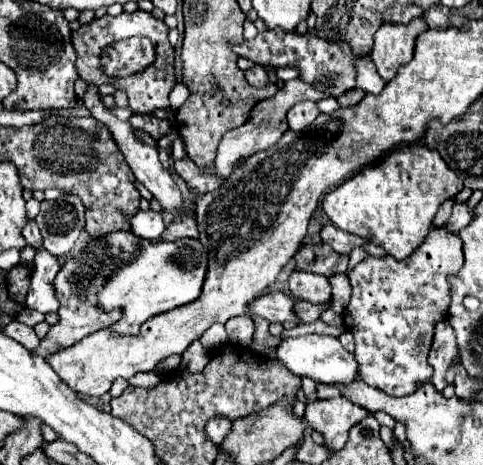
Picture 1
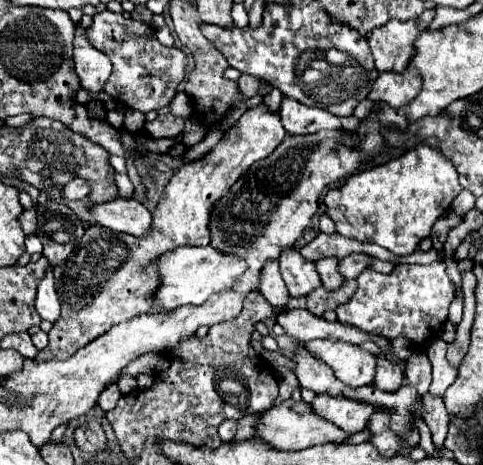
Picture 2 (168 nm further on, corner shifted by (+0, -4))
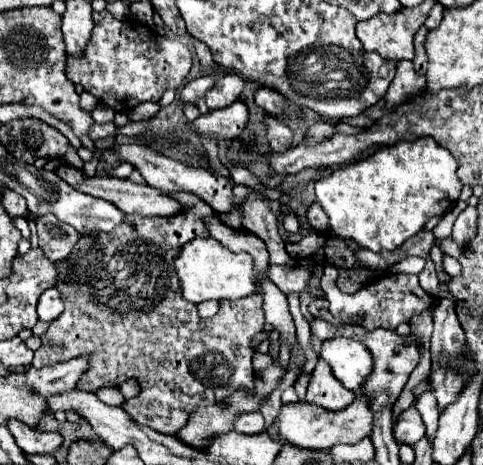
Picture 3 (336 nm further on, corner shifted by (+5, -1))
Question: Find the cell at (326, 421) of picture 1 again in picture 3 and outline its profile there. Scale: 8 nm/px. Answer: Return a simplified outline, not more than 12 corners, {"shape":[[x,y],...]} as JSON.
{"shape":[[319,359],[307,401],[341,411],[355,401]]}

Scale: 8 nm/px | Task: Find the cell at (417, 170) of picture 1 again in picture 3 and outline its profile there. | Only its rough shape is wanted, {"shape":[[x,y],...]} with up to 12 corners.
{"shape":[[419,137],[315,183],[337,237],[393,251],[457,201]]}

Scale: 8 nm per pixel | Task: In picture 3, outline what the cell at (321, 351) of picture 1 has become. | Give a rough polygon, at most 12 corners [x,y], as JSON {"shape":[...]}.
{"shape":[[347,337],[323,341],[321,359],[351,391],[373,367],[369,349]]}

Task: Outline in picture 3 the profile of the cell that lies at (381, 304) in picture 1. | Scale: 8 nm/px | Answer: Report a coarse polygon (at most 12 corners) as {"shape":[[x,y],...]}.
{"shape":[[323,259],[329,311],[365,329],[395,329],[433,309],[417,275],[385,275],[357,293],[337,289]]}

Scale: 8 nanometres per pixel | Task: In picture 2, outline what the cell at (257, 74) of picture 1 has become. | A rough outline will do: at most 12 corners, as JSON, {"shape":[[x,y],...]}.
{"shape":[[250,74],[238,78],[238,90],[250,98],[258,94],[260,80]]}

